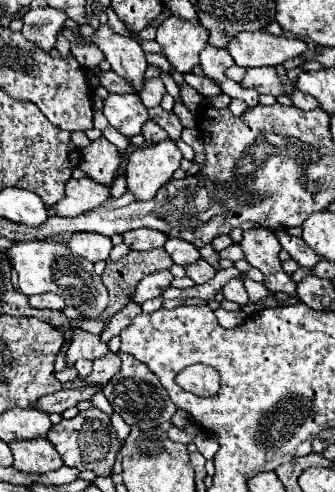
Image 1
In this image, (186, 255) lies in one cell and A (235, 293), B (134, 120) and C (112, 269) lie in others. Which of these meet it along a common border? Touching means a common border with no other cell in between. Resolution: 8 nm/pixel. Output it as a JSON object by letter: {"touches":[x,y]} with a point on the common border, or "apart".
{"A":"apart","B":"apart","C":{"touches":[168,254]}}

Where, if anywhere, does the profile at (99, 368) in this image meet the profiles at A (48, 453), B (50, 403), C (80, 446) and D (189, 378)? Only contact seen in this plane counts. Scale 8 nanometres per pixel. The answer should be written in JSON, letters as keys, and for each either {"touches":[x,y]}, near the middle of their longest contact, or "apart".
{"A":"apart","B":{"touches":[95,384]},"C":"apart","D":"apart"}

